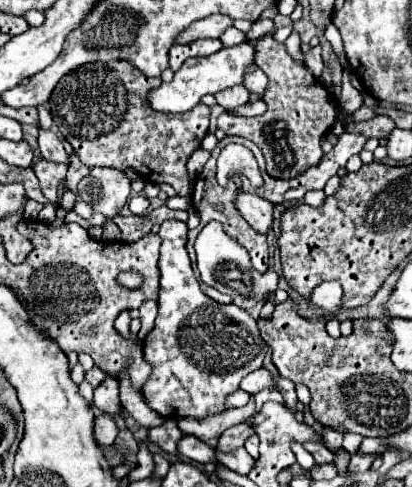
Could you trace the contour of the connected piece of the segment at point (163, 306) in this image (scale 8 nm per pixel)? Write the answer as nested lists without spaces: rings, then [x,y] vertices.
[[[168,219],[160,225],[158,233],[164,243],[160,247],[160,299],[158,299],[158,317],[154,329],[144,339],[144,361],[152,365],[152,373],[148,381],[142,385],[142,397],[146,405],[166,419],[194,417],[204,419],[206,415],[222,413],[224,401],[230,393],[234,393],[240,381],[262,367],[262,359],[268,353],[268,345],[262,339],[256,321],[250,313],[240,309],[238,305],[220,305],[206,297],[200,291],[200,285],[194,277],[190,257],[186,251],[186,235],[188,227],[184,221]]]

